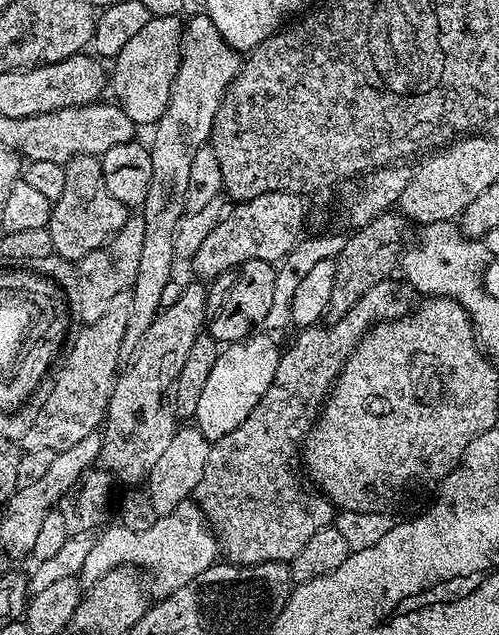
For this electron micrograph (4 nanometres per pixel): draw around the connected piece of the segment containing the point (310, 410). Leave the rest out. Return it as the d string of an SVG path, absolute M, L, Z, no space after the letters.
M396 277L378 281L373 288L367 289L358 301L338 320L327 325L305 327L300 336L293 341L292 347L283 348L278 369L274 373L274 381L266 393L262 393L262 401L250 409L250 417L238 425L238 429L230 429L226 437L215 440L208 448L206 465L202 469L202 481L198 481L194 502L200 506L200 512L208 520L209 527L216 537L219 550L227 562L238 567L253 567L266 561L288 563L318 533L318 529L329 526L334 519L334 507L323 495L300 484L296 471L292 468L292 454L304 442L304 436L312 428L324 400L328 398L336 376L344 368L344 362L356 348L361 339L375 323L385 319L399 319L401 315L413 310L417 302L417 292L409 283Z

